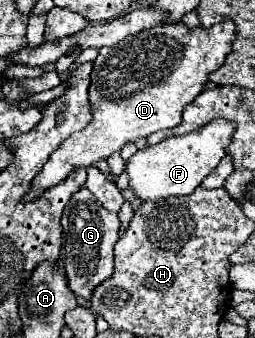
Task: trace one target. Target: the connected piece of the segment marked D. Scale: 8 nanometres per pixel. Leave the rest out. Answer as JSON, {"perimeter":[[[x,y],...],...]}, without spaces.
{"perimeter":[[[230,19],[210,29],[188,29],[182,23],[174,23],[140,31],[112,47],[100,49],[88,89],[92,121],[82,131],[72,133],[50,155],[20,203],[38,199],[46,189],[68,179],[78,167],[88,169],[96,161],[104,161],[112,153],[122,151],[128,143],[136,143],[156,131],[178,127],[184,107],[204,91],[208,73],[224,63],[234,37],[236,27]]]}

